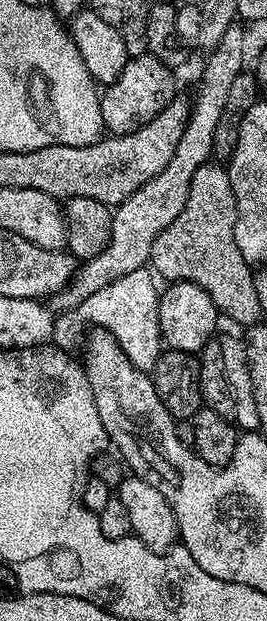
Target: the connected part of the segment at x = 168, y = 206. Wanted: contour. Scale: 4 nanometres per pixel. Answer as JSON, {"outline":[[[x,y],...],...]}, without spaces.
{"outline":[[[234,22],[227,26],[227,34],[223,34],[219,46],[208,49],[206,56],[209,57],[206,58],[205,69],[201,72],[201,85],[198,86],[197,93],[191,96],[191,107],[183,138],[179,138],[171,160],[161,173],[151,178],[151,182],[139,186],[139,190],[135,190],[131,198],[112,209],[111,238],[107,246],[78,267],[67,287],[48,297],[47,307],[50,312],[69,312],[79,307],[85,299],[91,298],[97,290],[111,285],[125,274],[144,269],[150,263],[149,255],[155,238],[163,230],[167,230],[167,226],[171,226],[171,222],[179,218],[183,206],[187,206],[187,194],[191,190],[191,178],[195,178],[195,170],[210,163],[213,156],[215,126],[219,126],[223,106],[227,106],[227,90],[231,90],[231,82],[235,82],[235,78],[247,64],[243,54],[243,34],[242,25]]]}

